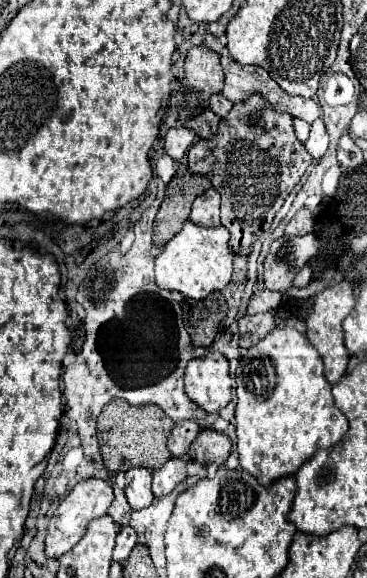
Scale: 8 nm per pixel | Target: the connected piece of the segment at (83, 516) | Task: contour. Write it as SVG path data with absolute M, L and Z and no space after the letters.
M102 479L80 481L60 501L54 517L50 519L50 527L48 527L48 535L46 535L46 557L56 557L58 559L60 555L68 553L84 537L84 531L86 531L88 523L92 519L98 519L98 517L106 515L112 499L114 499L114 493L112 493L112 485L108 481L102 481Z

